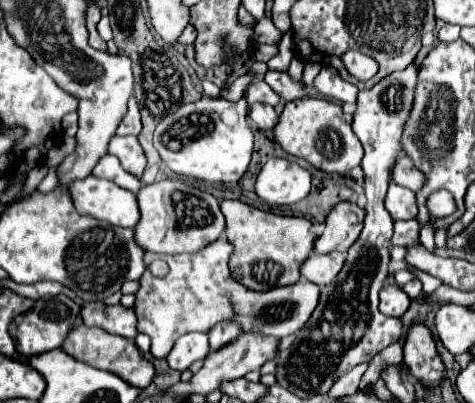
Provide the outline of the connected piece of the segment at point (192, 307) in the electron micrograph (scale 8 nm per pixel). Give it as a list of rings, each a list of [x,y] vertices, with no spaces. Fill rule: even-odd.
[[[219,236],[215,242],[207,244],[203,250],[195,254],[175,254],[161,256],[153,252],[145,252],[147,270],[139,278],[139,290],[135,292],[135,314],[137,314],[137,330],[151,338],[151,354],[155,358],[165,358],[177,338],[189,332],[209,334],[213,326],[219,322],[235,322],[241,332],[267,334],[275,338],[285,338],[299,332],[307,318],[313,314],[319,298],[319,286],[307,280],[299,280],[297,284],[273,288],[267,292],[255,292],[229,276],[229,256],[233,252],[231,242],[225,236]],[[161,258],[169,264],[169,272],[163,278],[155,278],[149,270],[149,264]]]

